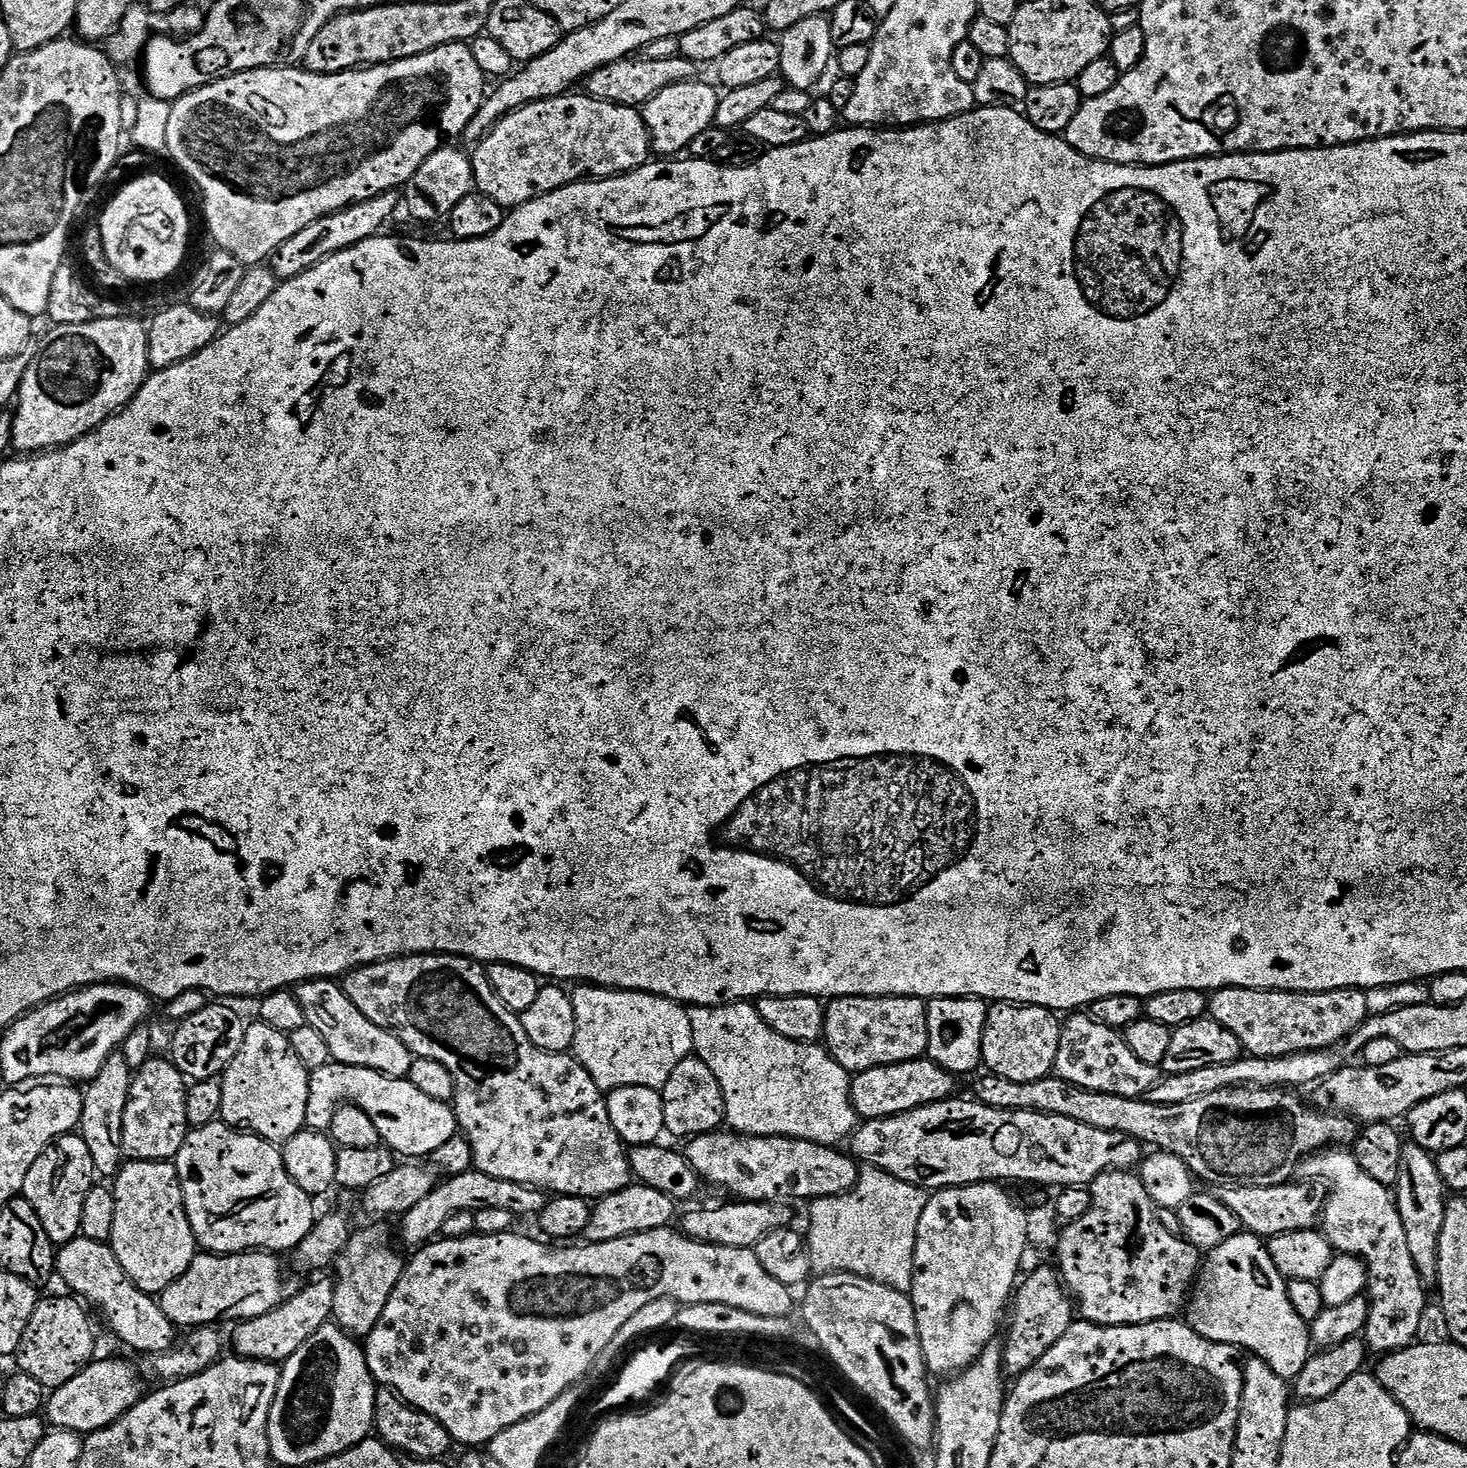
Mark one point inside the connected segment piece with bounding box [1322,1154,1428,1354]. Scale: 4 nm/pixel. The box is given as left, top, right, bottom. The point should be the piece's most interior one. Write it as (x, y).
(1361, 1218)

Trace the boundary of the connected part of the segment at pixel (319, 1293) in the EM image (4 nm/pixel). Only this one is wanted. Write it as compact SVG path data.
M331 1279L320 1280L305 1292L289 1297L275 1312L237 1323L232 1332L235 1355L246 1360L264 1360L277 1366L283 1365L285 1360L298 1354L298 1350L302 1350L302 1346L306 1346L306 1342L314 1338L324 1324L332 1320L335 1293L336 1285Z

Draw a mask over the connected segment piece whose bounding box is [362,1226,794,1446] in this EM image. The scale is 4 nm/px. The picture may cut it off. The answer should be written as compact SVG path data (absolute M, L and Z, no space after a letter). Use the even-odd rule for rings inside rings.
M669 1226L639 1232L626 1238L618 1238L614 1242L602 1244L587 1244L580 1248L566 1248L570 1246L550 1246L539 1244L528 1236L515 1236L515 1231L509 1230L494 1236L473 1234L460 1237L457 1240L437 1238L430 1244L415 1253L413 1260L407 1263L404 1276L394 1290L390 1302L386 1302L386 1310L382 1310L382 1318L378 1318L378 1326L363 1341L362 1347L366 1354L366 1362L370 1366L370 1374L377 1385L393 1390L418 1410L438 1418L442 1426L451 1434L457 1445L484 1446L495 1438L499 1429L505 1427L508 1415L511 1414L511 1423L522 1422L537 1415L544 1407L550 1406L559 1395L568 1388L581 1383L584 1375L592 1368L592 1363L599 1361L610 1342L618 1334L618 1330L630 1321L630 1318L641 1315L655 1300L665 1296L668 1300L677 1300L677 1305L702 1304L720 1302L722 1306L738 1306L742 1310L750 1310L754 1314L764 1314L770 1318L788 1316L792 1308L793 1289L786 1287L778 1278L770 1278L766 1270L762 1270L762 1262L758 1262L755 1251L751 1248L722 1248L718 1244L705 1247L698 1240L691 1240L683 1231Z

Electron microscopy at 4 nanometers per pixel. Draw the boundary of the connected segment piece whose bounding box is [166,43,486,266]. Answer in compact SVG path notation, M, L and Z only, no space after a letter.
M467 43L443 44L414 58L402 58L390 64L376 64L354 72L339 72L329 76L309 72L300 66L239 72L224 80L215 80L213 84L208 84L197 92L188 92L172 104L170 127L166 130L166 152L167 155L172 155L173 162L200 187L200 192L204 195L204 216L208 219L209 234L216 239L215 247L221 252L229 252L242 265L260 266L272 257L278 246L282 246L282 242L286 242L286 238L294 238L294 234L306 230L306 226L310 226L312 222L341 212L353 204L362 204L384 192L403 189L435 151L444 147L446 142L463 137L470 118L478 114L484 101L484 83L484 72L478 70L478 62L474 62L474 54Z

